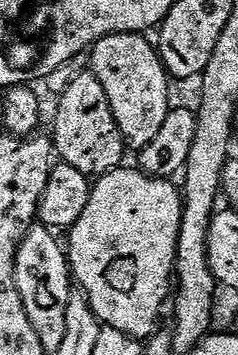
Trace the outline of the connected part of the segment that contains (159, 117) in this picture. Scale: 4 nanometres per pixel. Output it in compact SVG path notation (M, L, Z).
M117 33L109 37L101 37L91 48L90 66L91 74L101 81L101 89L105 89L105 97L109 97L109 109L113 109L113 117L123 134L124 144L133 149L132 152L142 151L153 137L157 137L157 132L161 130L161 125L165 125L165 117L173 106L171 100L172 80L169 78L165 65L161 61L156 44L151 43L146 34L134 35L133 33Z

